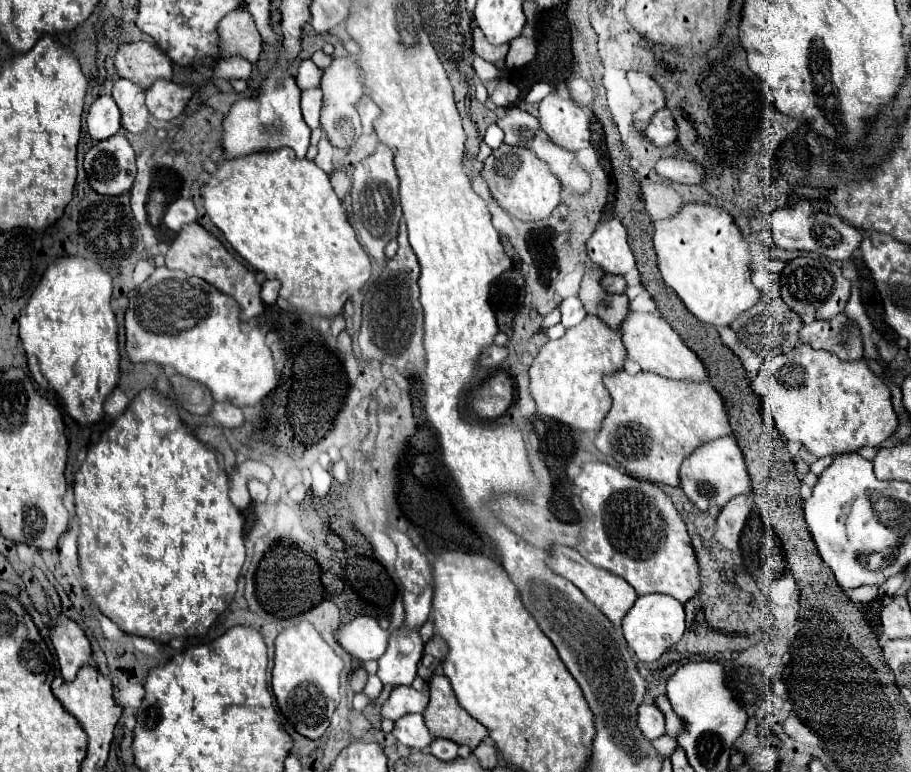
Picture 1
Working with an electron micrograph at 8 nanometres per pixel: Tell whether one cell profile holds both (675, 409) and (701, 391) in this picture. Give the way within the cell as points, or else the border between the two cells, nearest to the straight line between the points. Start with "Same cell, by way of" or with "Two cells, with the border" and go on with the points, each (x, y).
Same cell, by way of (688, 404)

